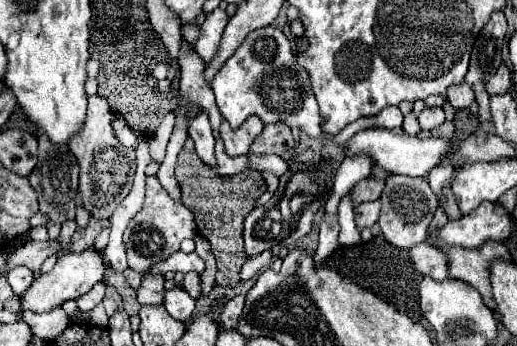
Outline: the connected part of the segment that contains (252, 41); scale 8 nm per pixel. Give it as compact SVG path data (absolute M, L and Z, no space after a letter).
M273 25L265 29L251 31L247 35L247 41L241 43L241 47L235 51L233 57L225 61L221 71L213 79L213 93L217 99L217 107L223 115L223 119L229 121L231 127L243 125L243 121L251 115L261 117L265 125L285 121L287 127L299 129L307 133L309 137L319 137L319 139L329 139L337 145L343 145L353 137L355 133L371 127L401 127L403 125L403 115L399 107L387 107L383 113L373 115L373 117L361 117L357 123L347 125L337 135L325 133L321 129L321 117L319 117L319 107L315 101L315 93L311 89L311 79L305 73L305 69L295 61L295 55L291 51L291 43L285 37L285 33Z

